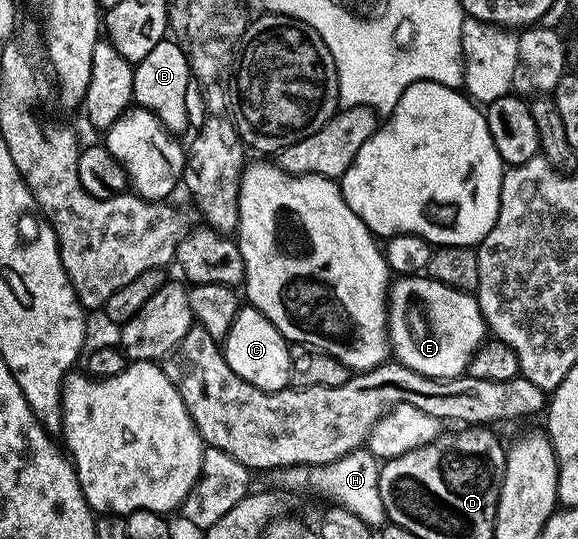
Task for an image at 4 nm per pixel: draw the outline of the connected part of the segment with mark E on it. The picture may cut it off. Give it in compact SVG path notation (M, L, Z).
M422 275L398 277L393 280L392 343L396 348L397 362L403 363L408 369L433 379L456 379L465 376L487 335L486 319L473 294L457 291L440 281Z

